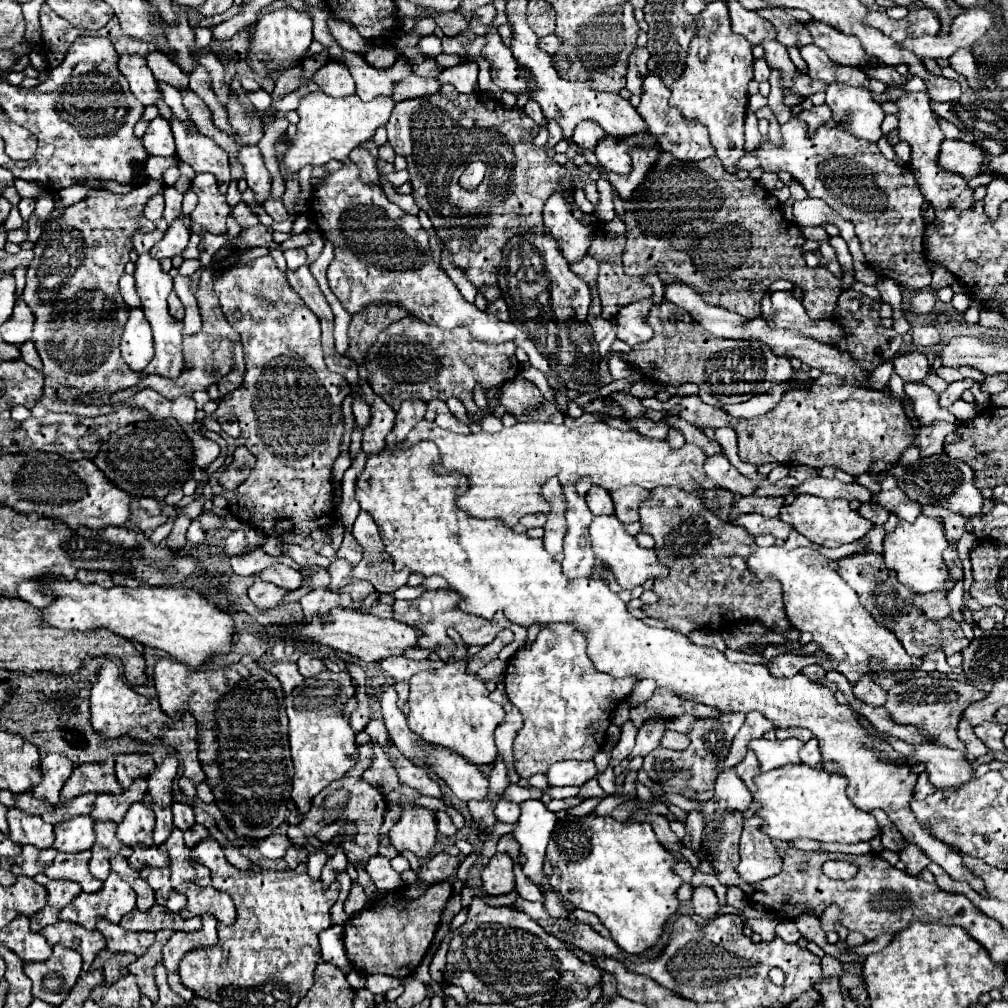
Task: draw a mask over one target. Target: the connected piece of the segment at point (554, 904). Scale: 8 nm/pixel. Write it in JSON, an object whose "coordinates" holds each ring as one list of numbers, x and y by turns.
{"coordinates":[[544,890,544,894,546,894,546,902,544,902,544,906,546,906,546,910,548,910,548,914,550,916,560,916,560,918,568,918,568,912,562,908,562,902,558,900,558,896,556,896,556,890]]}

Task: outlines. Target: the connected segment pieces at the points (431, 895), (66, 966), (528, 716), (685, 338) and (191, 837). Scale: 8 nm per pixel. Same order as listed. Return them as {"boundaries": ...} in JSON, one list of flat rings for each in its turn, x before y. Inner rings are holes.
{"boundaries":[[[448,880,428,886,420,898,408,898,406,888,398,888,380,894,370,906,354,914,344,924,346,956,352,962,354,970,366,976,382,972,398,980,412,976,434,940,434,934,438,930,442,912,450,896,452,896,452,882]],[[56,944,46,962,24,964,24,974,32,980,32,994,52,1006,60,1006,82,970,82,956]],[[572,626,542,628,530,648,518,650,508,660,508,668,504,674,506,694,524,718,524,726,514,738,514,758,518,776,528,778,534,772,546,772,550,764,568,758,592,760,592,756,604,746,606,728,610,726,608,722,612,712,630,694,634,682,636,678,612,678,608,674,596,672,590,658,586,656,586,638]],[[664,300,648,314,648,324,654,328,654,338,634,346,630,354,622,354,628,364,644,372,644,378,660,380,672,386,694,382,700,386,700,390,716,396,722,404,744,402,754,394,764,394,772,386,792,380,794,368,790,364,790,358,774,356,770,348,760,342,716,338,682,309,676,306,664,307,667,303],[664,308,669,309,672,315,668,319,664,318]],[[194,824,192,828,188,828,188,830,184,830,184,842,190,846,190,844,196,844,196,842,200,842,202,838,206,838,206,836,210,836,208,834,208,830,202,826,202,824]]]}

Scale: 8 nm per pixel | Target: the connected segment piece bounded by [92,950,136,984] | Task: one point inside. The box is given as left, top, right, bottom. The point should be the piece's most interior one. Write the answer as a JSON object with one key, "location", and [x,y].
{"location":[114,965]}

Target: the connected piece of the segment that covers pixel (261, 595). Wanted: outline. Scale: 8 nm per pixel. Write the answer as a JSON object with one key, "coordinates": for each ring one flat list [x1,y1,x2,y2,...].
{"coordinates":[[258,578,258,584,252,584,248,590,250,600,258,606,258,608,274,608,284,596,288,594,286,588,280,588,272,582,264,582]]}

